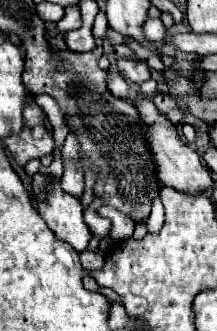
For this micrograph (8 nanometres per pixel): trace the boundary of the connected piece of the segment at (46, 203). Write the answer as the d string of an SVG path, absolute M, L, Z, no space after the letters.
M40 171L34 173L32 199L40 217L56 233L58 239L70 243L76 251L84 251L88 247L92 233L82 219L82 205L76 197L64 193L60 179Z

